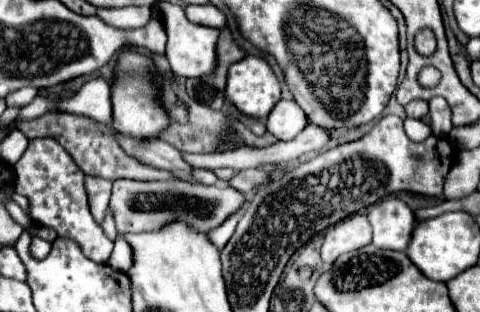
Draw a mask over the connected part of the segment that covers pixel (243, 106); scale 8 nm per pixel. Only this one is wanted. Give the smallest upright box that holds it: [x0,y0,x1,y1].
[225,55,281,121]

